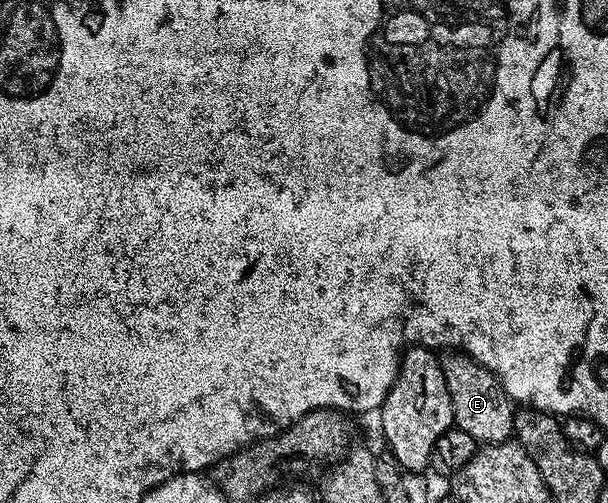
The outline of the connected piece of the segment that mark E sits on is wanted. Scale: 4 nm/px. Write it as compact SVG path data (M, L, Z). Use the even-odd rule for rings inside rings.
M460 349L442 354L440 361L447 381L447 393L451 393L455 426L463 429L463 433L471 433L471 437L481 445L506 442L513 435L515 407L497 377Z

